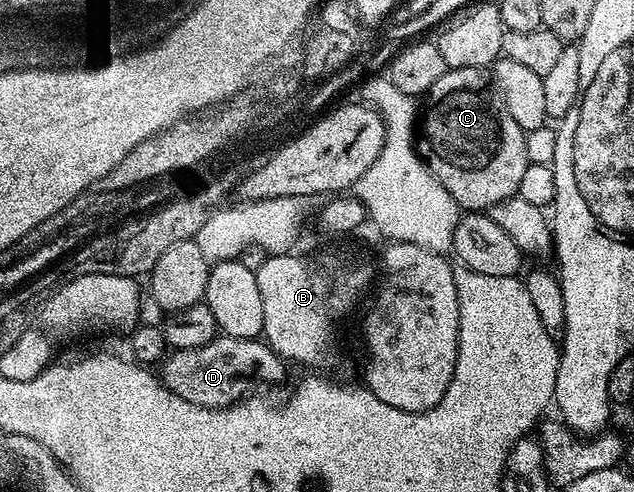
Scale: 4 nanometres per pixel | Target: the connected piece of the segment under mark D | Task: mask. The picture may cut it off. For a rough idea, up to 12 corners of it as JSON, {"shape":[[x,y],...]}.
{"shape":[[220,333],[157,374],[181,401],[240,402],[288,364],[262,338]]}

